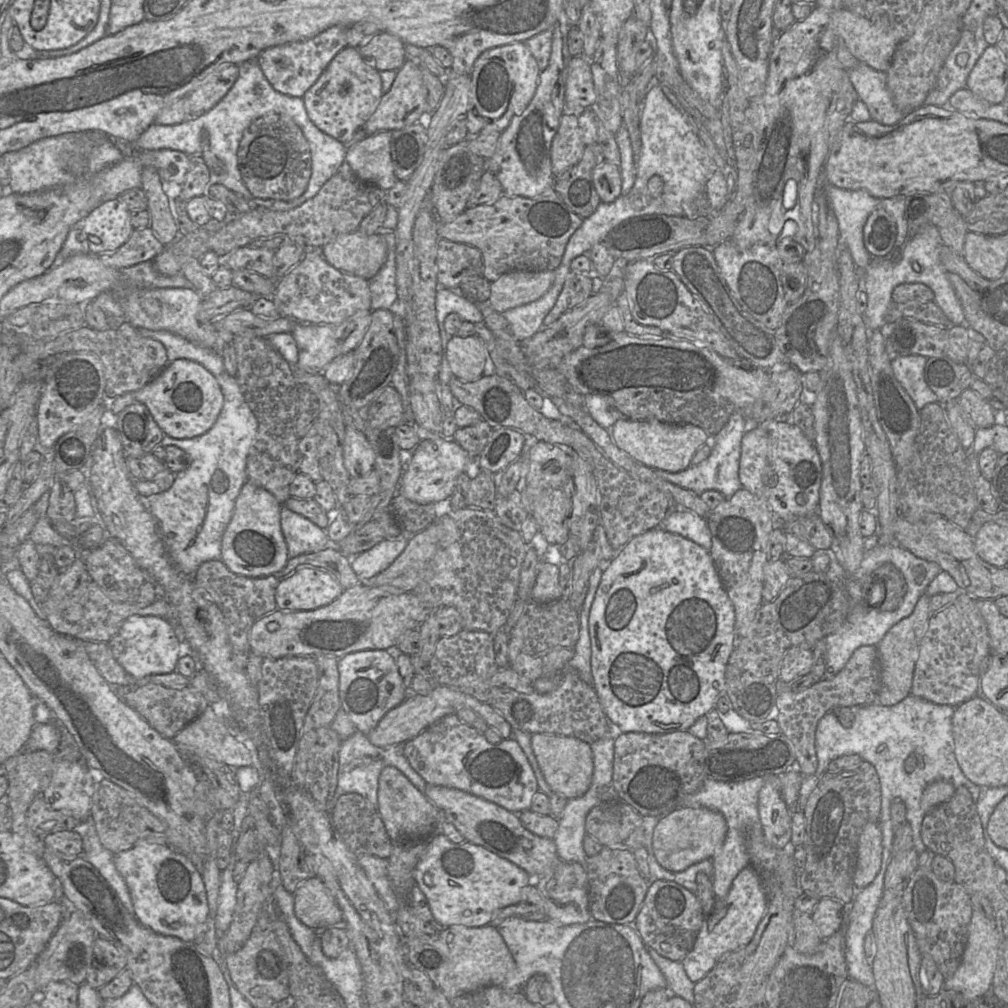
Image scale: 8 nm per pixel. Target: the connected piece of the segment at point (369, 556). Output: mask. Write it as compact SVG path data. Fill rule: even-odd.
M409 536L384 539L369 550L351 557L350 565L361 581L368 581L387 569L407 546Z

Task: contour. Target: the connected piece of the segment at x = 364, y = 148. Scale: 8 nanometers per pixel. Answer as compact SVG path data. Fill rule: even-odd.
M380 131L358 142L346 152L346 162L355 177L388 192L397 183L390 152L392 131Z

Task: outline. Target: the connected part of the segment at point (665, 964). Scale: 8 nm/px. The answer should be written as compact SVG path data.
M648 949L648 951L666 980L666 989L673 996L678 996L690 1004L693 1004L694 983L688 978L682 964L660 956L653 949Z

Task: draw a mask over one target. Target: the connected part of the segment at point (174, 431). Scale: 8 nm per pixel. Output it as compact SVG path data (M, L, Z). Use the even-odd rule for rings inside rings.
M177 359L168 363L158 376L140 390L105 402L105 408L117 415L135 402L148 408L165 435L190 439L206 433L214 425L223 407L223 394L216 378L202 365L188 359Z

